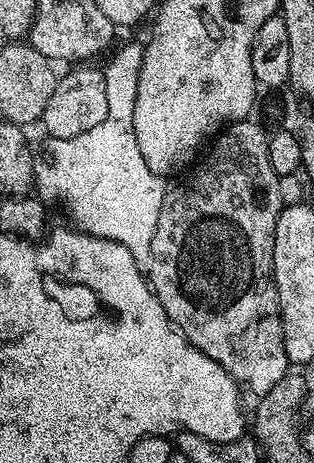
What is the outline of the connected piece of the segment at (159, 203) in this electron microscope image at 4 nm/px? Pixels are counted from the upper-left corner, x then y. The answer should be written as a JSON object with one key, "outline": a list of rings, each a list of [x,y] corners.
{"outline":[[[139,42],[125,43],[119,47],[112,52],[113,60],[103,67],[107,85],[107,117],[103,117],[95,129],[79,133],[79,137],[48,140],[49,159],[42,163],[40,160],[35,167],[35,191],[42,200],[58,199],[69,210],[70,217],[74,219],[70,220],[78,231],[86,231],[88,235],[103,237],[107,241],[119,241],[119,245],[123,245],[123,249],[127,249],[127,253],[131,253],[137,263],[144,264],[151,253],[155,225],[159,225],[159,209],[163,209],[167,183],[162,176],[147,169],[147,161],[143,161],[143,153],[139,153],[139,145],[135,141],[133,118],[139,69],[145,56],[144,46]]]}

